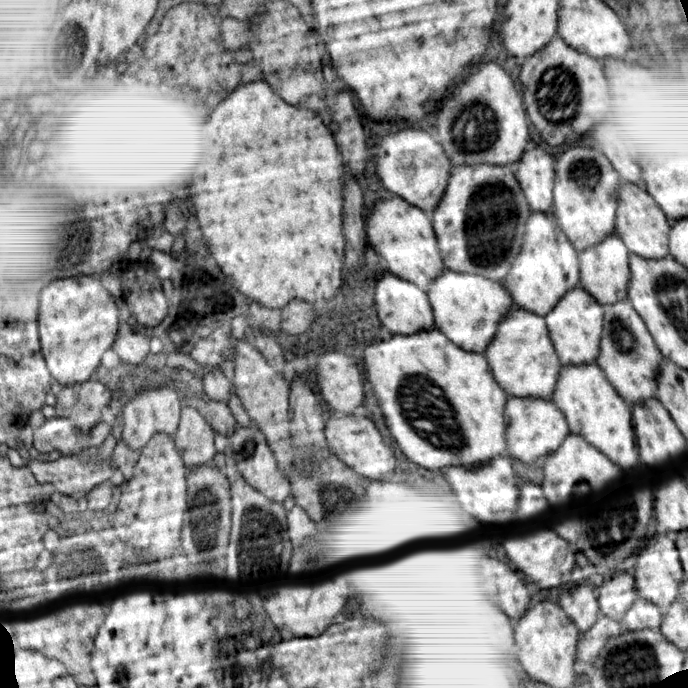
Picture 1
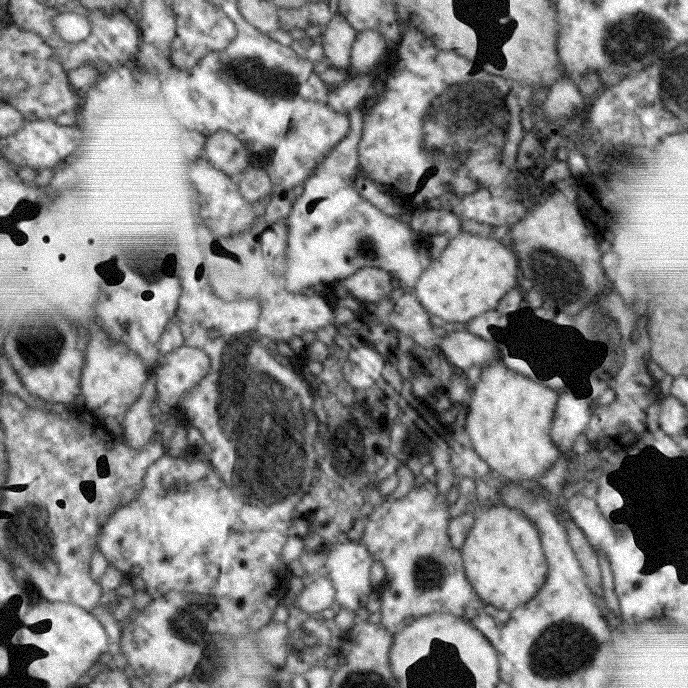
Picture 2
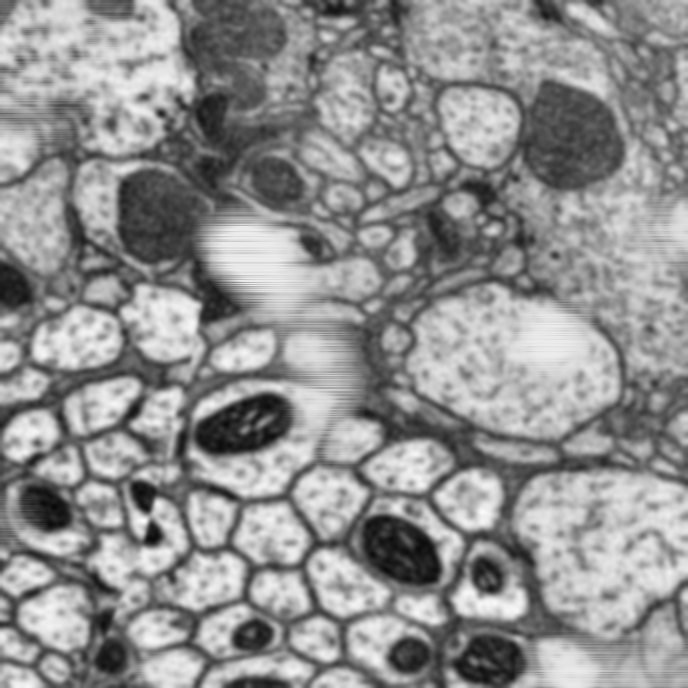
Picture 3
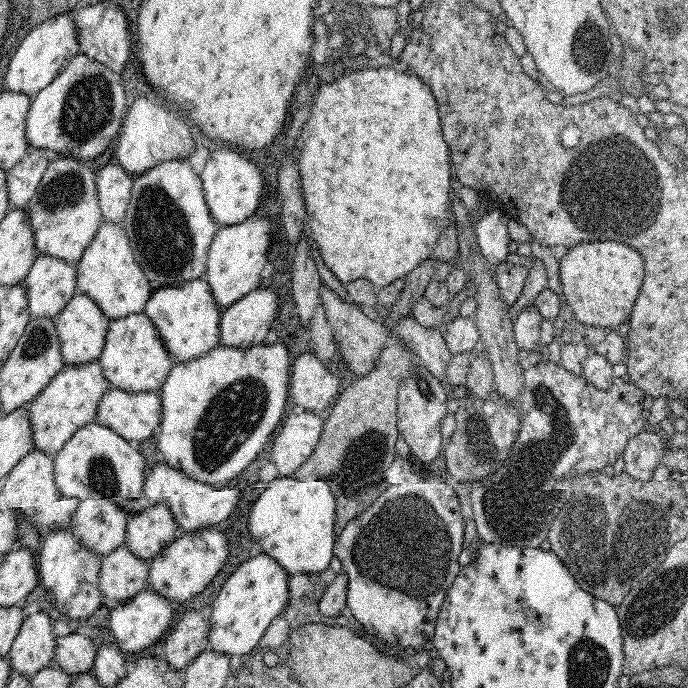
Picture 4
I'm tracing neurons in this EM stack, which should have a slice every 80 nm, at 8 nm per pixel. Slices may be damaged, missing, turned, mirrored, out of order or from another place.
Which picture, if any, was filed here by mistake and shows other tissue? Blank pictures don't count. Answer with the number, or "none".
2

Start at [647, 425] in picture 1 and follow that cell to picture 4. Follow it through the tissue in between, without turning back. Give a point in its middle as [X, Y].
[8, 440]

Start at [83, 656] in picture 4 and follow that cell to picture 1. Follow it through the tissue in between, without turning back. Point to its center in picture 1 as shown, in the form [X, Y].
[614, 597]

